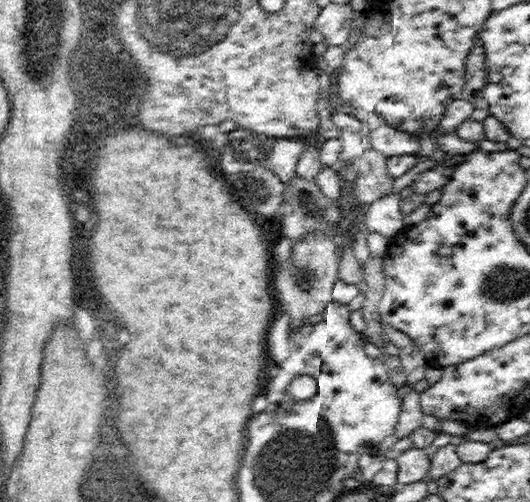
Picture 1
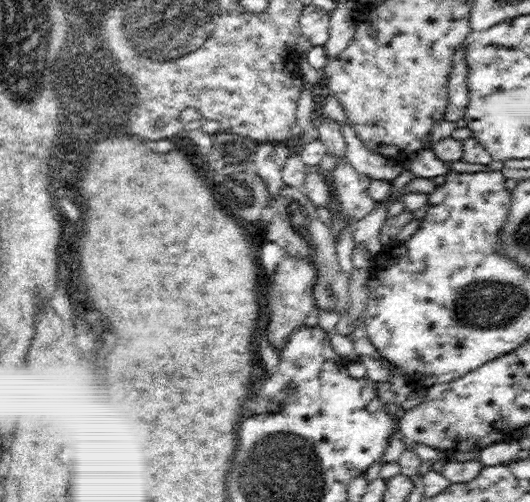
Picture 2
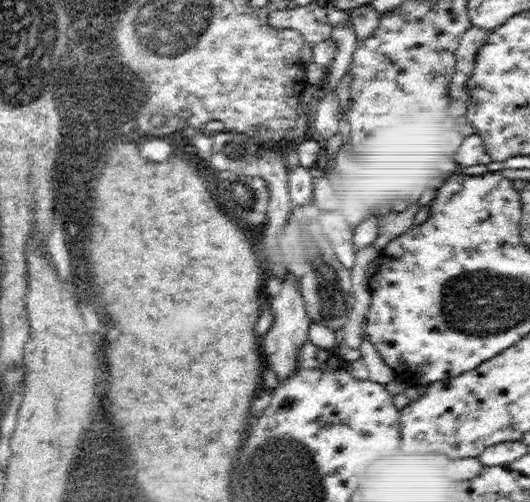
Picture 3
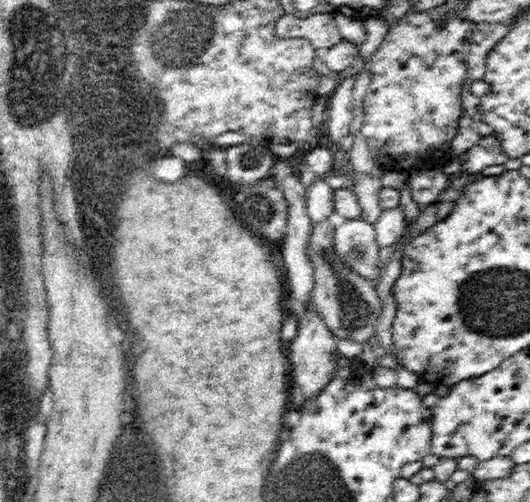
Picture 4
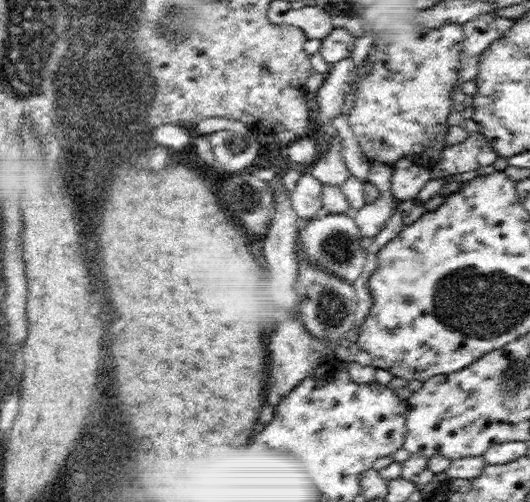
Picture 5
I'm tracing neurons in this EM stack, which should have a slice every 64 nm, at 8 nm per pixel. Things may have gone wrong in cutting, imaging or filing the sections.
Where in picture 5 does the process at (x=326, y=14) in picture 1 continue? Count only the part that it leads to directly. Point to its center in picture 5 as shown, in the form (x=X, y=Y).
(x=316, y=22)

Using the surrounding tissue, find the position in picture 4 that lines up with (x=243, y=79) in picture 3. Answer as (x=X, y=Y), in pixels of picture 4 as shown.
(x=254, y=91)

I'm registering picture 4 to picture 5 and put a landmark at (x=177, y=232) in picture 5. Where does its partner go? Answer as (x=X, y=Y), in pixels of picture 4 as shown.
(x=196, y=247)

